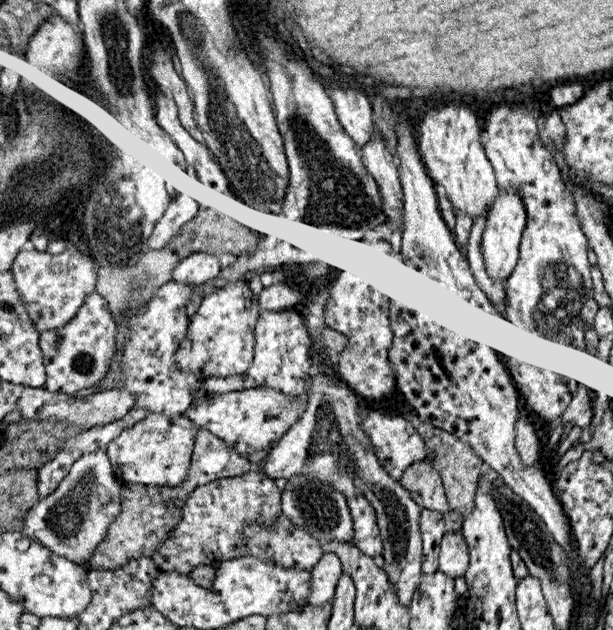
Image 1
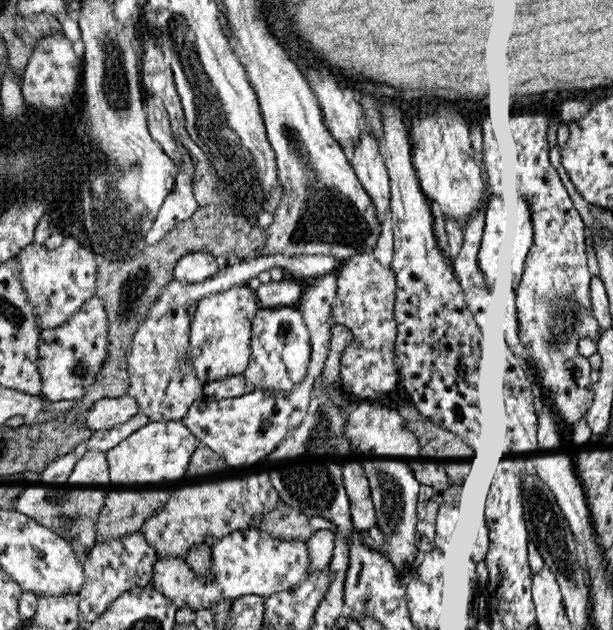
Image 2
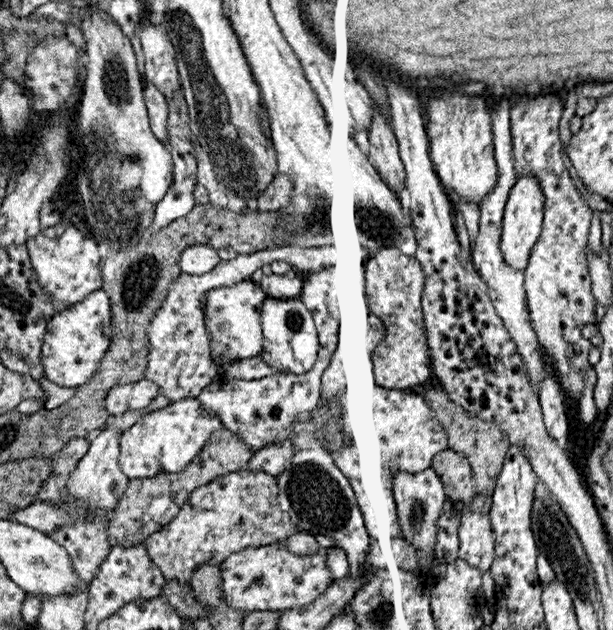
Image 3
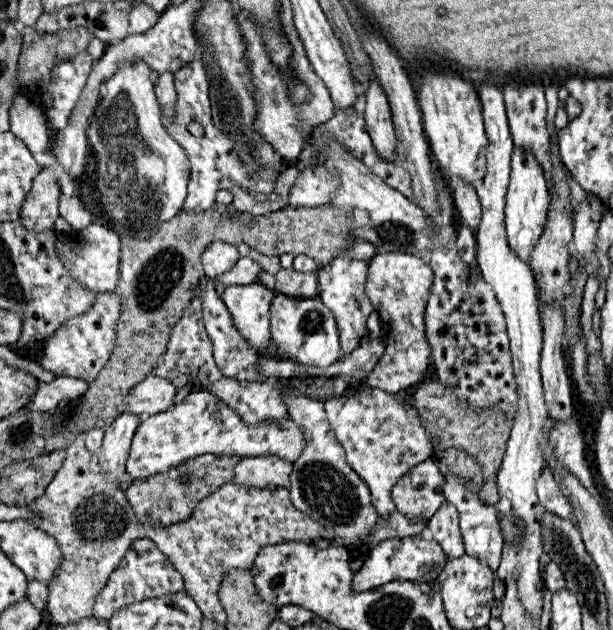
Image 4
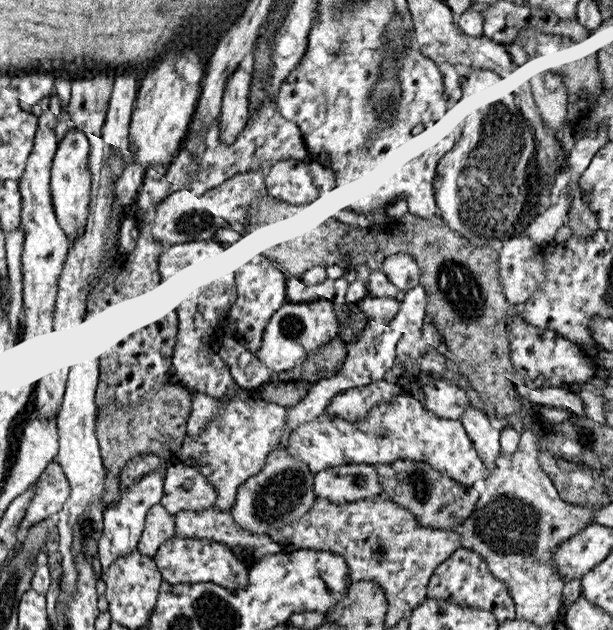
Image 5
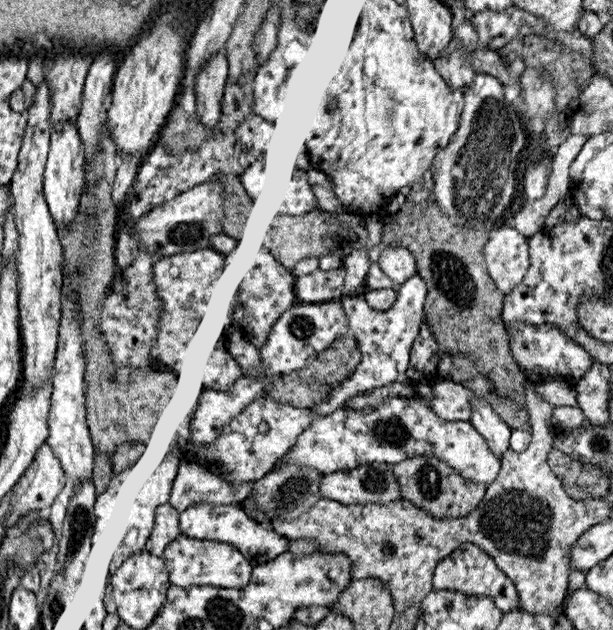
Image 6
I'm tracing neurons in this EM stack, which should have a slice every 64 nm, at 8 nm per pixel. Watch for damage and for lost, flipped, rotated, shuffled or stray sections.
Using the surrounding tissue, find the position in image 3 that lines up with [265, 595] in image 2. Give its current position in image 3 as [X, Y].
[268, 611]

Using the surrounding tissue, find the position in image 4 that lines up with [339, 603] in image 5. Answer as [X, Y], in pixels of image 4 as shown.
[271, 594]

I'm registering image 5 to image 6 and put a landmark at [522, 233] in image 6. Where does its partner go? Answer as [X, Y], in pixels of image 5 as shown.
[529, 243]

